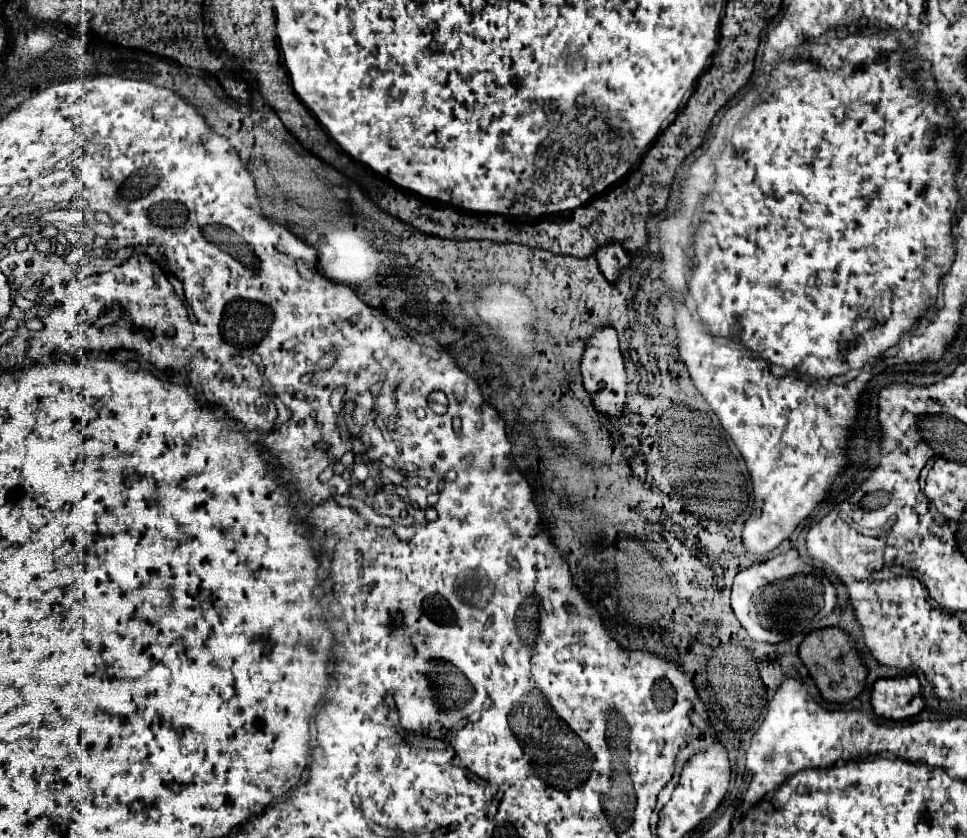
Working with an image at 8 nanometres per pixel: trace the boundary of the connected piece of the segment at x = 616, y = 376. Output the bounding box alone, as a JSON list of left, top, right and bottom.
[582,328,628,418]

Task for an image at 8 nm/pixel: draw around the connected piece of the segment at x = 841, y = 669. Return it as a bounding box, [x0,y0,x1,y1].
[798,628,866,704]

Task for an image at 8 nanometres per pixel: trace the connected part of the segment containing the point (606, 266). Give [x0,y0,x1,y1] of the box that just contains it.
[596,244,632,284]

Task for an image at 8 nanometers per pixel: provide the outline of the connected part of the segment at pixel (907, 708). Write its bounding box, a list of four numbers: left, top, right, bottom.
[870,676,924,720]

